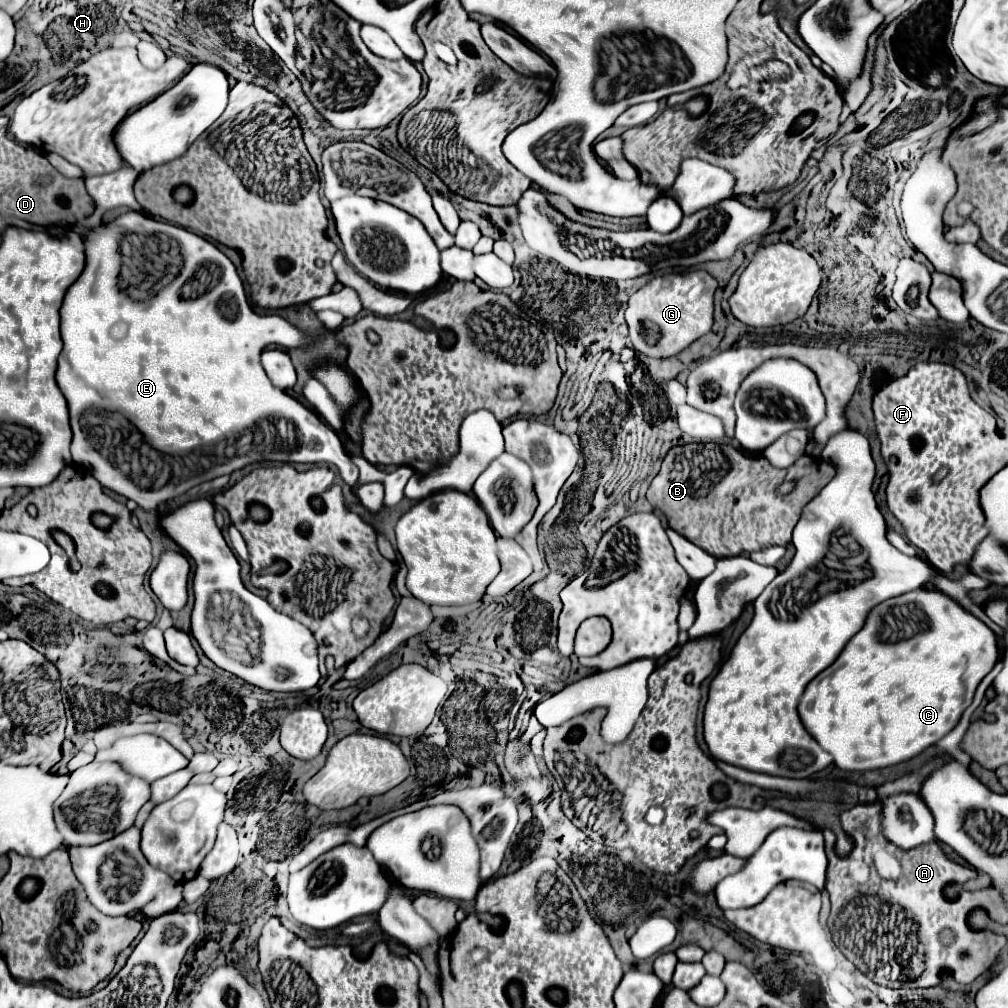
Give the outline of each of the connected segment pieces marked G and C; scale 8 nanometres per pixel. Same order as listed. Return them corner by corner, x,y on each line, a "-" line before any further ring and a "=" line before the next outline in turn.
706,271
668,273
650,279
630,297
626,309
626,323
634,349
648,357
674,357
690,343
704,337
712,327
716,289
718,281
=
910,591
904,593
900,597
892,597
890,601
884,601
880,605
876,605
870,613
868,619
864,623
864,627
846,643
846,647
842,649
842,653
838,655
838,659
824,669
820,675
816,675
810,685
806,687
800,705
798,705
798,713
802,719
802,725
806,727
806,731
818,741
818,745
828,751
834,757
834,763
840,769
846,771
872,771
872,769
882,769
882,767
890,767
902,761
908,761
912,757
916,757
918,753
922,753
926,747
934,745
938,739
942,739
946,733
950,733
956,723
960,721
964,709
972,703
974,691
978,687
978,683
984,679
986,673
990,673
990,669
994,667
994,663
998,661
998,645
996,645
996,635
994,631
980,621
978,617
974,617
970,611
966,611
962,605
958,605
952,597
940,593
940,591

